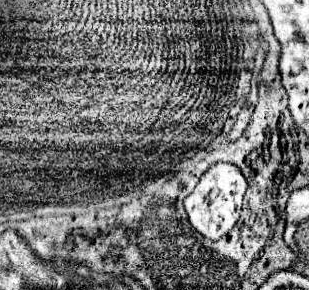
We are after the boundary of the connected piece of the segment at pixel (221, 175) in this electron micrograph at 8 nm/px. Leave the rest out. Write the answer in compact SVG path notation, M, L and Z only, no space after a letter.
M217 162L213 164L199 180L199 184L195 186L195 190L185 198L185 210L189 216L191 226L203 234L209 240L219 240L223 238L239 220L241 214L241 202L247 190L247 180L241 172L239 166L231 164L231 162Z

